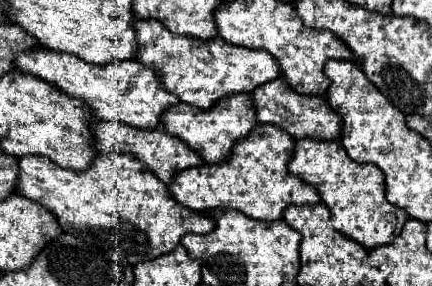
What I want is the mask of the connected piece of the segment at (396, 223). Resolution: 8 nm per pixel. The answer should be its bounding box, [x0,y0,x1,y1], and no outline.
[288,141,410,249]

